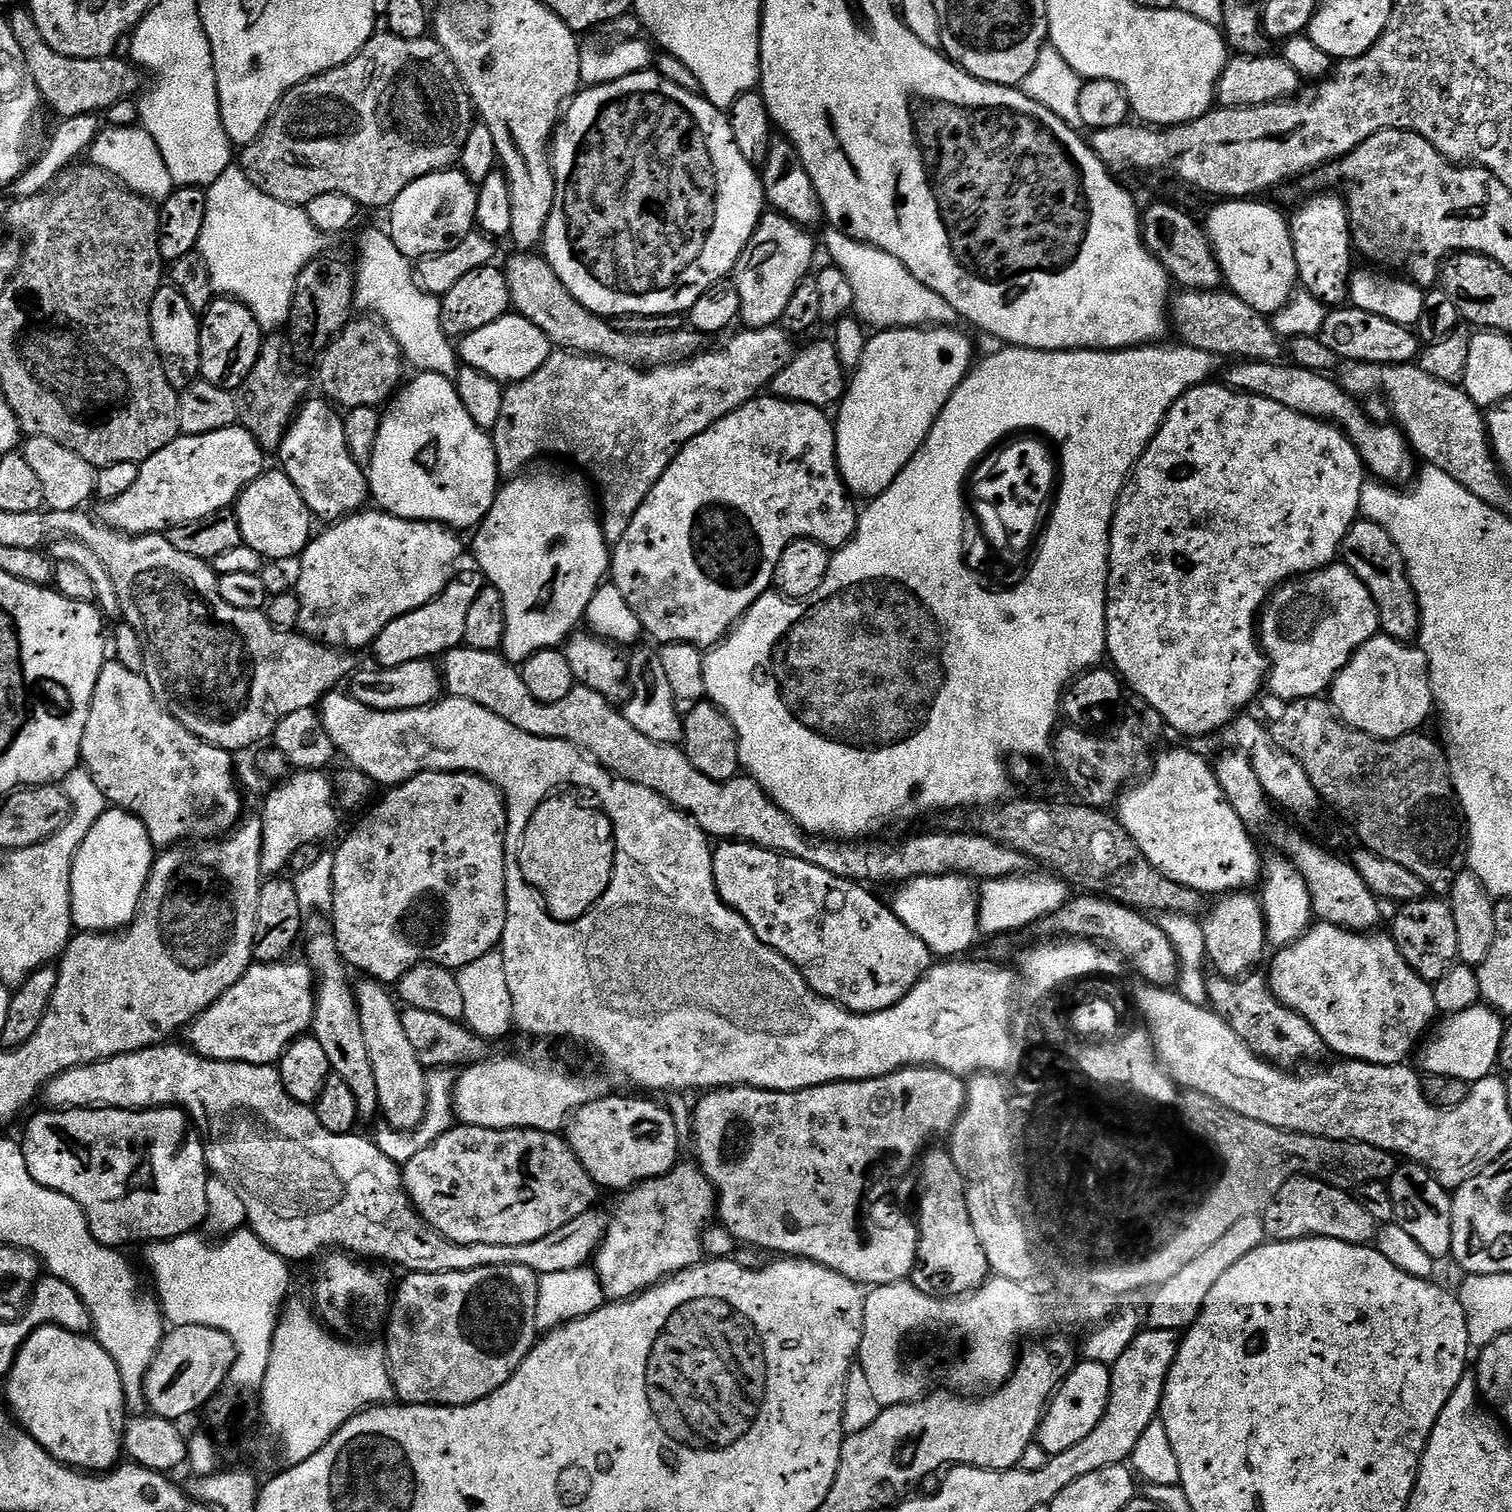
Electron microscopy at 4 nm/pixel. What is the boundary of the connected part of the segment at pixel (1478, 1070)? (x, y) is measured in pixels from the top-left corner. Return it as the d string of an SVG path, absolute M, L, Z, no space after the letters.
M1479 1004L1447 1015L1439 1021L1416 1052L1417 1069L1430 1073L1460 1078L1469 1084L1484 1080L1491 1075L1499 1063L1501 1042L1506 1027L1503 1017L1485 1004Z

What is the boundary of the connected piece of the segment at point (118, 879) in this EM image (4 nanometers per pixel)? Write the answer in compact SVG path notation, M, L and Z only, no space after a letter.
M109 807L107 812L94 822L90 834L76 851L76 861L72 863L72 923L81 932L114 932L123 930L131 924L140 910L144 898L144 888L152 876L154 849L148 837L146 826L137 816L123 812L121 808Z

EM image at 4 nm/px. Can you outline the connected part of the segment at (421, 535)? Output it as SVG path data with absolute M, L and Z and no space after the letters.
M361 510L333 523L317 535L302 553L300 577L295 593L300 597L302 614L299 631L310 640L319 640L337 650L357 650L375 645L378 634L402 614L410 614L433 600L452 580L466 544L451 527L422 520L403 520L389 512Z

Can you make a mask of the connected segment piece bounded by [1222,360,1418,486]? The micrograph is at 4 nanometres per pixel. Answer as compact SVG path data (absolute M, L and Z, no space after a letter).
M1244 360L1233 364L1236 365L1230 370L1228 368L1223 373L1225 376L1222 376L1227 387L1258 398L1270 398L1270 402L1278 402L1298 414L1315 416L1317 420L1343 428L1358 450L1365 469L1371 475L1373 472L1377 481L1389 486L1408 486L1413 483L1418 472L1418 460L1407 436L1391 423L1375 424L1358 403L1357 397L1348 395L1331 375L1298 368L1291 362L1274 360Z

